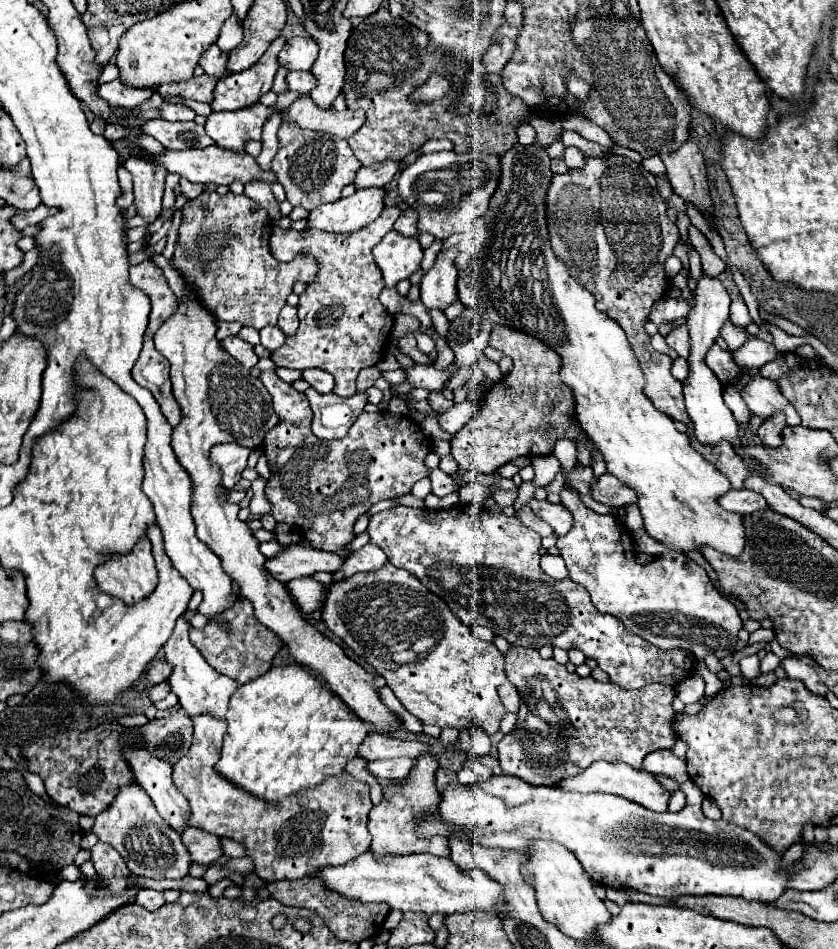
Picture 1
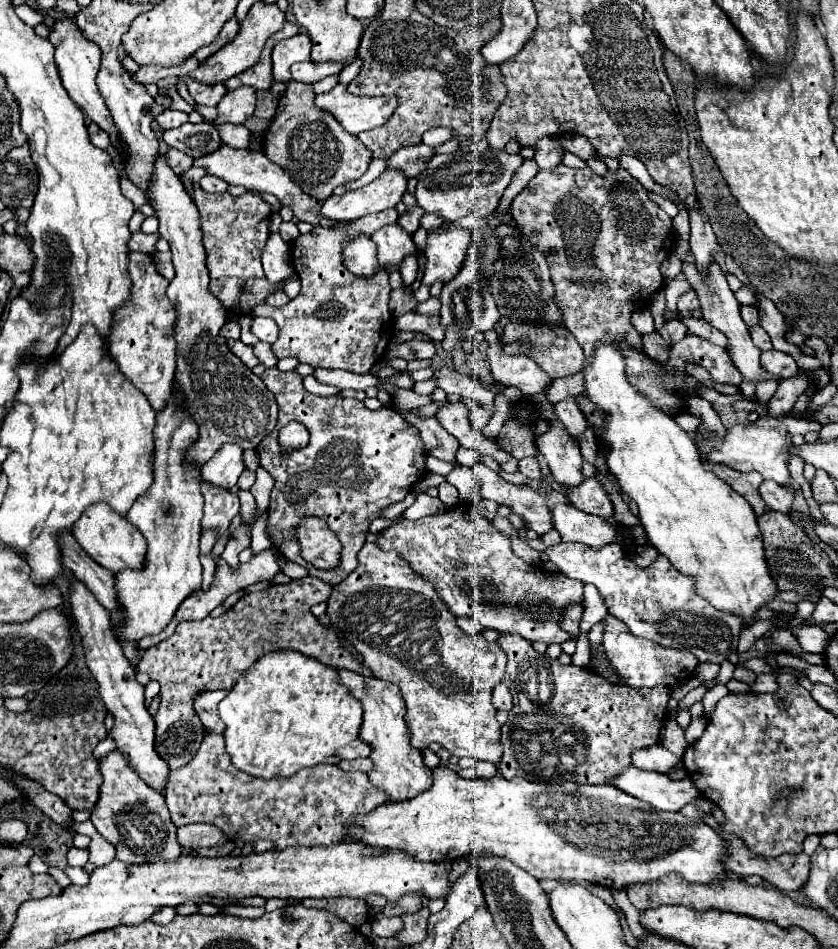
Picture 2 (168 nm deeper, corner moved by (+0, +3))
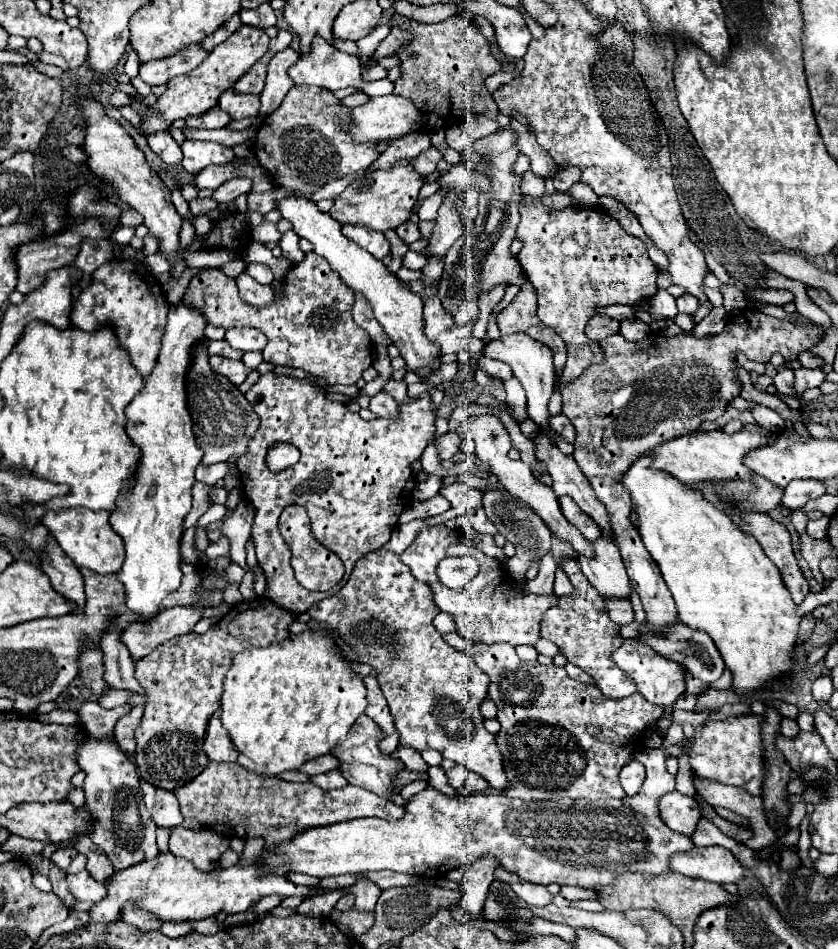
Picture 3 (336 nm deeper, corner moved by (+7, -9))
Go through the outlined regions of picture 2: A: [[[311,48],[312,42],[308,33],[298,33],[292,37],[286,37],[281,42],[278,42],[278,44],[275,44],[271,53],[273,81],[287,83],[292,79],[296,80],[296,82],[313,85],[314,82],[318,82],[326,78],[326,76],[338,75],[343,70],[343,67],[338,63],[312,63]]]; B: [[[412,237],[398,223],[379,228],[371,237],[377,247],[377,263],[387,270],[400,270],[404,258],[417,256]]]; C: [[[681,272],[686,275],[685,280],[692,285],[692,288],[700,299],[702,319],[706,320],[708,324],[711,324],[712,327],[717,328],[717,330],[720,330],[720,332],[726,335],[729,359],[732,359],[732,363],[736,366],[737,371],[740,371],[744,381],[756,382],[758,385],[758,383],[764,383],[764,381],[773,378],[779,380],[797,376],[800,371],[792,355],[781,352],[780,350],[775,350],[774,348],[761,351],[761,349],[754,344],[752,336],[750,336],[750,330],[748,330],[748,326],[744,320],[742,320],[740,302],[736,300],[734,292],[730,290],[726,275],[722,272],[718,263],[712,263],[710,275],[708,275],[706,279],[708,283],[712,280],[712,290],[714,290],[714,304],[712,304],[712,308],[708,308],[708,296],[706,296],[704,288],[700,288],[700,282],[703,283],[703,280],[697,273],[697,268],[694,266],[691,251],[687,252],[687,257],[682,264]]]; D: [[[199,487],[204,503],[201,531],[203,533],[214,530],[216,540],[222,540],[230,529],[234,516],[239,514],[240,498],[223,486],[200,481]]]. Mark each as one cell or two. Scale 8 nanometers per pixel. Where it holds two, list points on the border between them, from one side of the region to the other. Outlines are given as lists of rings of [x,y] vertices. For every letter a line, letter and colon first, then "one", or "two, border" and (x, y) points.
A: two, border (310, 61), (296, 62), (290, 68), (291, 78)
B: one
C: two, border (761, 351), (760, 363), (774, 377)
D: one

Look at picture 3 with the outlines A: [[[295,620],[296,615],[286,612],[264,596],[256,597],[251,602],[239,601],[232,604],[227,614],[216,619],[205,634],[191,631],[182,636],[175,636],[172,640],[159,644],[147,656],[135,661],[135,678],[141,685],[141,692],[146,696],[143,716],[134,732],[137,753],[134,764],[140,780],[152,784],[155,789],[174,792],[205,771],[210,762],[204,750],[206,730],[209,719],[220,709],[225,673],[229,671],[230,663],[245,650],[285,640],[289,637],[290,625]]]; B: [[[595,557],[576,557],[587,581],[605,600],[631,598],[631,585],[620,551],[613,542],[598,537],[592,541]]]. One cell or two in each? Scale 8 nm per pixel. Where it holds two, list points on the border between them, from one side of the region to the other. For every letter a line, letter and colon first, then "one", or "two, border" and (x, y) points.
A: one
B: one

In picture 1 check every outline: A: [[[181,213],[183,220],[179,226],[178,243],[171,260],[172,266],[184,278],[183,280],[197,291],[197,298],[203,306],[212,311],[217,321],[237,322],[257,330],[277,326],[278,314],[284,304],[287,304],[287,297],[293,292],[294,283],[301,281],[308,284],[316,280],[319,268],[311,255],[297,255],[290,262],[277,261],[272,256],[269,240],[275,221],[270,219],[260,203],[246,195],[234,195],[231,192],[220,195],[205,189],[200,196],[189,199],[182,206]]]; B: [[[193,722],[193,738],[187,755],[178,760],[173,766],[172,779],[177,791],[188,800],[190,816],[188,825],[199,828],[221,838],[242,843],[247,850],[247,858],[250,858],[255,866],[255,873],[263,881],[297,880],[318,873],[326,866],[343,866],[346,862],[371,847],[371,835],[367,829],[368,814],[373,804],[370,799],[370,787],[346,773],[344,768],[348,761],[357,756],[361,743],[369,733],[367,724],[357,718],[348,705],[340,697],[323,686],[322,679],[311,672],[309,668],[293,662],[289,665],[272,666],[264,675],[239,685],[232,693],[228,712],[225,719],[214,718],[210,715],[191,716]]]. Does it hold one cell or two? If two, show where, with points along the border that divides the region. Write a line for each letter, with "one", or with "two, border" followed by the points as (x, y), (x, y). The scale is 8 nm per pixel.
A: one
B: two, border (225, 719), (226, 728), (214, 769), (234, 785), (265, 801), (278, 801), (344, 771)

